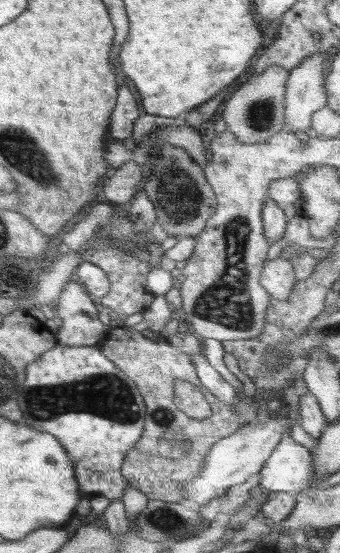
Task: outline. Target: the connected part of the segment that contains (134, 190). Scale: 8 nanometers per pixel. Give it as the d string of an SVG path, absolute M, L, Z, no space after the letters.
M134 161L122 164L117 170L105 177L102 194L112 202L113 205L126 204L138 194L138 185L142 176L142 166Z

